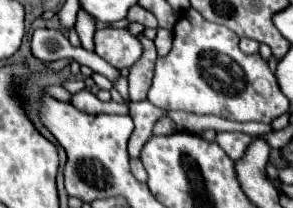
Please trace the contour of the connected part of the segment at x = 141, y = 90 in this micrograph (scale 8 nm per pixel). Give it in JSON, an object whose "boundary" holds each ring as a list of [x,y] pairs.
{"boundary":[[[143,33],[139,35],[139,41],[143,43],[143,55],[129,69],[129,101],[147,99],[149,83],[153,79],[153,69],[155,69],[155,61],[157,61],[155,43],[151,39],[147,39]]]}

